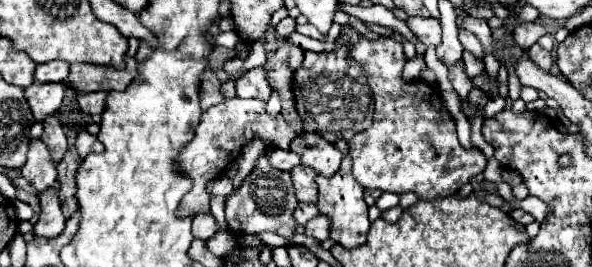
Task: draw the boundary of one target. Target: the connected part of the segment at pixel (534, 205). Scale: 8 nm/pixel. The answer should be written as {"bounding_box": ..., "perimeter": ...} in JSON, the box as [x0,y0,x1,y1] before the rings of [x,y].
{"bounding_box":[519,195,548,223],"perimeter":[[[529,195],[520,201],[519,208],[532,214],[535,220],[542,223],[548,211],[547,204],[535,196]]]}

